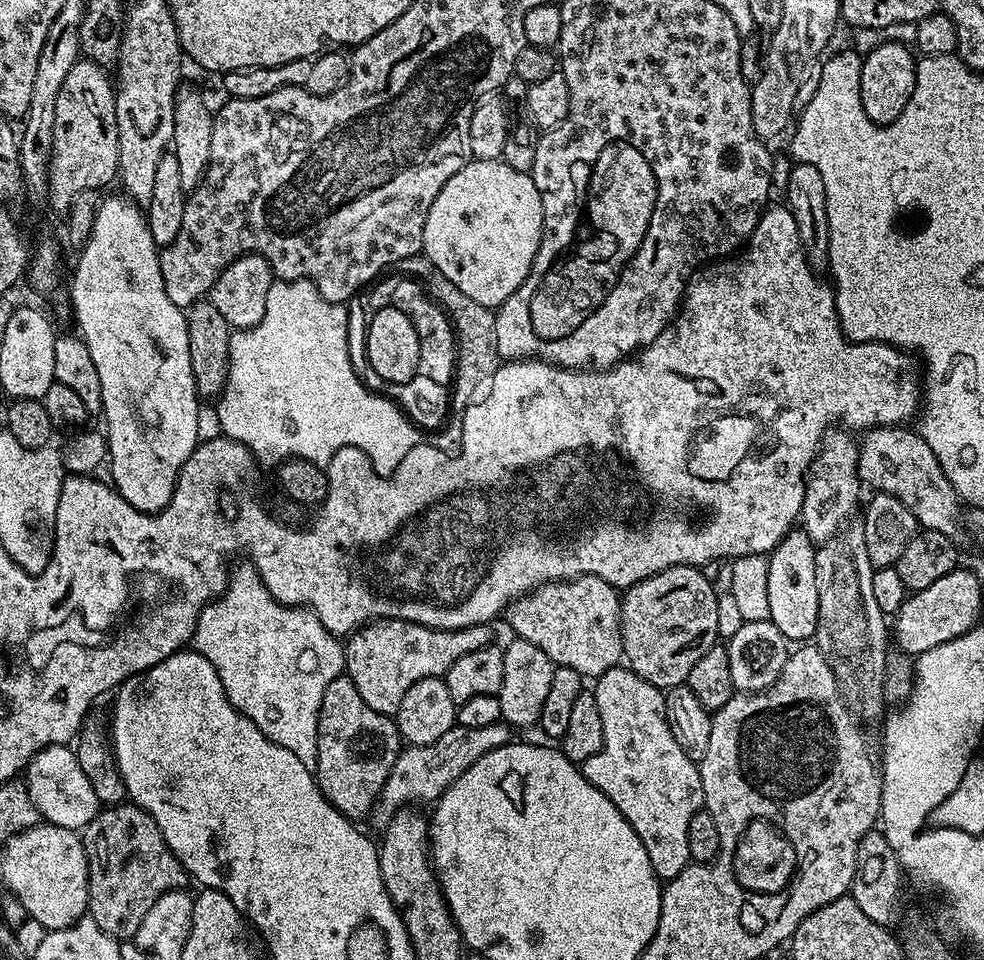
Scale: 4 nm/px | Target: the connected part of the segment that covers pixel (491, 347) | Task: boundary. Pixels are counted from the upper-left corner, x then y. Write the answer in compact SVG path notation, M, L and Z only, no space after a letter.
M423 254L400 261L398 268L405 277L415 278L425 285L428 295L448 313L452 330L456 334L456 375L450 385L452 412L463 413L465 408L471 406L477 393L491 381L498 367L494 334L496 313L482 306L482 302L474 302L474 298L462 294L462 290L458 290L458 286L454 286L454 282L450 282L450 278L446 278L446 274L436 269L434 262L430 262Z

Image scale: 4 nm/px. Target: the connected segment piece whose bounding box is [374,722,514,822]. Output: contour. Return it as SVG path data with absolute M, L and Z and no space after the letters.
M503 722L482 726L479 730L474 726L457 726L446 730L446 734L430 742L430 746L405 747L390 770L390 778L386 778L382 786L380 799L374 809L375 815L380 815L381 821L387 822L401 808L415 805L415 800L435 801L445 788L449 788L459 776L466 774L466 770L470 770L470 766L474 766L474 762L478 762L482 754L498 750L513 739L512 735L513 729Z

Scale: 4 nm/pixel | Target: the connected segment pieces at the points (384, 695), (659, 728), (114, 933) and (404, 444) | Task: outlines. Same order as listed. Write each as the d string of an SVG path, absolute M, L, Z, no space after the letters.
M373 620L347 637L344 644L346 675L358 686L358 694L362 694L362 702L366 702L370 710L395 717L406 690L410 690L414 682L431 676L443 677L450 666L470 654L470 650L489 647L493 643L492 630L487 624L442 630L405 620Z
M617 666L606 670L602 675L595 677L594 684L596 684L594 685L594 691L598 702L598 714L602 714L604 741L602 742L602 750L598 750L598 754L594 754L594 758L590 758L582 766L583 774L591 784L598 786L598 790L602 790L602 794L606 794L606 798L610 798L610 802L614 802L614 806L618 806L618 810L622 810L622 818L626 818L626 822L630 822L630 826L634 826L634 834L638 834L638 838L642 838L642 846L646 846L646 854L650 854L650 866L655 870L661 881L673 880L678 874L682 874L682 870L692 860L690 838L688 838L690 818L694 818L694 814L698 814L704 808L702 778L700 777L697 761L688 757L686 750L682 750L682 746L676 741L674 734L670 730L666 718L664 692L661 689L655 688L650 682L646 682L637 672L632 671L627 666Z
M125 802L105 807L82 829L88 859L87 915L106 934L121 942L135 937L146 910L158 902L163 892L187 889L188 872L166 846L162 830L146 810Z
M276 280L270 286L270 294L266 294L266 314L262 314L262 322L258 326L247 330L236 330L232 332L230 338L230 354L228 355L228 383L224 386L224 391L218 397L220 409L217 410L216 416L220 419L220 428L225 437L230 440L237 440L242 446L246 446L252 452L253 457L261 465L272 464L279 465L281 462L290 459L309 460L321 466L327 465L329 458L342 446L354 446L370 458L372 469L380 476L391 476L410 454L410 450L418 443L418 429L403 411L397 405L393 404L386 396L379 395L372 391L360 381L360 375L354 370L350 362L350 350L348 349L348 310L344 304L335 304L326 298L316 288L311 280Z

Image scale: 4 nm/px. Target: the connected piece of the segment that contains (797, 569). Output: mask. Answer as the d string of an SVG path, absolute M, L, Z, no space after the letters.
M793 527L778 542L774 551L767 553L769 574L767 593L769 595L769 616L774 626L790 642L808 642L816 635L818 620L818 586L814 578L814 554L816 548L804 529Z

